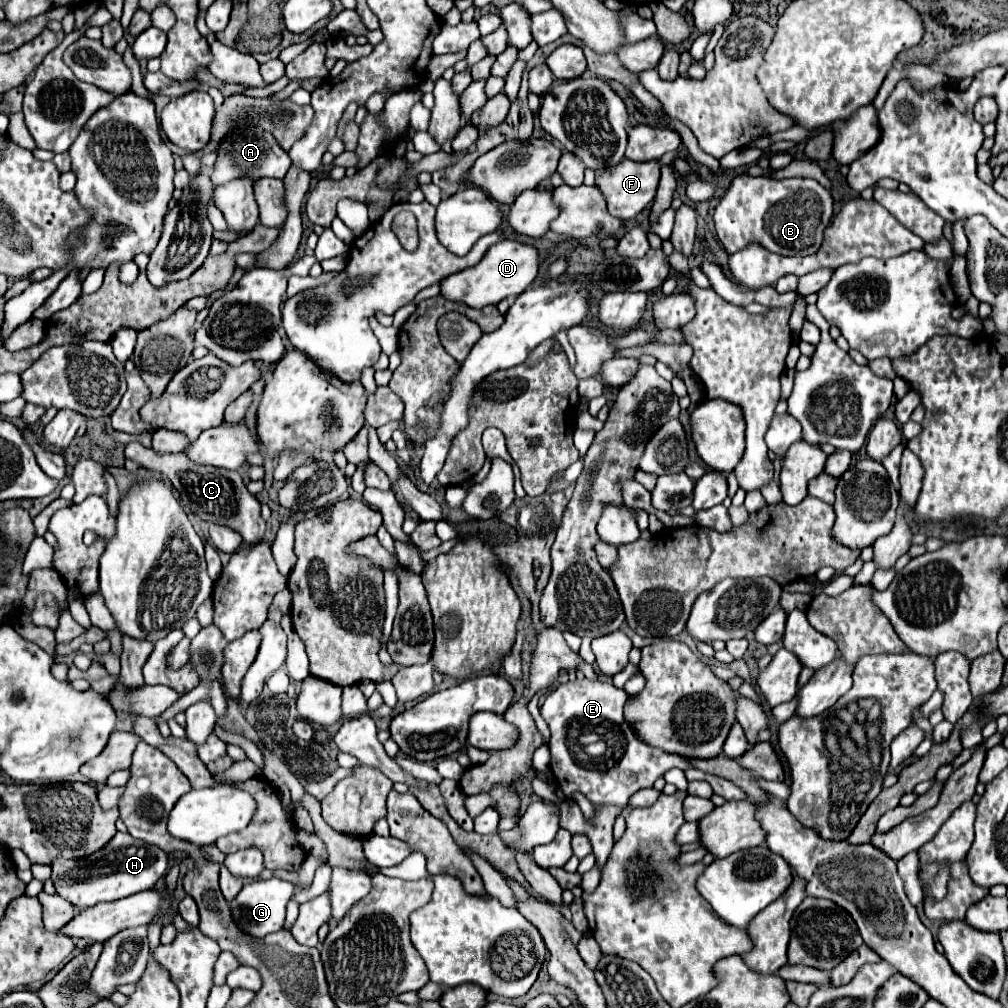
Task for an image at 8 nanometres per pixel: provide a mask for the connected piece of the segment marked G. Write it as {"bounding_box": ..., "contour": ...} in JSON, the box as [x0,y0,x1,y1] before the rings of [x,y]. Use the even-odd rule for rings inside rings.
{"bounding_box":[230,877,294,937],"contour":[[[272,877],[268,881],[256,881],[242,887],[242,891],[236,895],[236,899],[230,903],[232,917],[240,925],[242,931],[250,933],[252,937],[266,937],[268,933],[284,929],[284,917],[286,917],[286,903],[294,893],[294,885],[288,881],[282,881],[278,877]]]}

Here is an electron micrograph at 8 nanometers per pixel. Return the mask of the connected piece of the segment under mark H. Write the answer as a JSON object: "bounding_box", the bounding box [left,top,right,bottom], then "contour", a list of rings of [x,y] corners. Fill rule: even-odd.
{"bounding_box":[52,833,170,907],"contour":[[[118,833],[104,849],[78,861],[56,859],[52,863],[52,883],[56,893],[72,901],[76,907],[92,907],[100,901],[116,901],[138,891],[152,889],[158,879],[166,877],[170,871],[168,855],[160,847],[142,843],[128,833]]]}

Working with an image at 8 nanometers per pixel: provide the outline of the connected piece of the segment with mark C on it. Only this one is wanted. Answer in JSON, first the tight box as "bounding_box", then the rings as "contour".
{"bounding_box":[124,441,266,547],"contour":[[[132,441],[124,447],[124,457],[134,459],[142,463],[148,471],[156,473],[160,479],[168,479],[190,511],[200,517],[206,523],[216,523],[216,525],[226,525],[234,529],[236,533],[242,535],[244,545],[252,547],[258,541],[264,539],[266,533],[266,523],[260,515],[260,503],[258,499],[246,489],[242,477],[236,471],[228,469],[218,469],[218,467],[206,467],[206,465],[196,465],[186,459],[184,453],[174,453],[174,455],[158,455],[152,449],[144,449],[138,441]]]}

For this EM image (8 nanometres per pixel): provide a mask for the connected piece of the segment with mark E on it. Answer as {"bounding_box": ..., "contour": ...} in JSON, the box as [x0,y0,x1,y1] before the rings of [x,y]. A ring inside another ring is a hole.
{"bounding_box":[540,679,694,809],"contour":[[[574,679],[552,689],[540,707],[540,713],[552,733],[550,771],[554,783],[568,799],[572,799],[574,793],[582,793],[596,809],[604,805],[626,807],[638,789],[652,787],[668,769],[694,769],[694,763],[686,757],[660,751],[636,737],[622,715],[626,697],[624,689],[616,689],[612,683]],[[588,735],[598,739],[588,743]]]}

